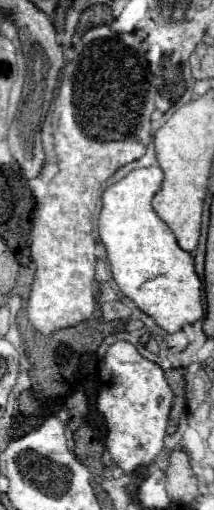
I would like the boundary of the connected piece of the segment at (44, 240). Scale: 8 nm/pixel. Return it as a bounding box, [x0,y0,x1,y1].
[28,26,158,334]

